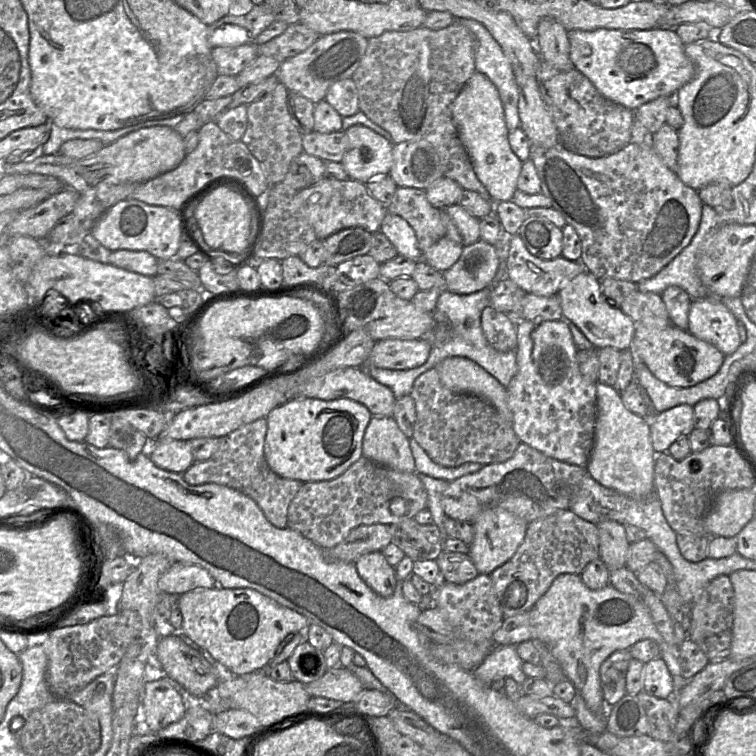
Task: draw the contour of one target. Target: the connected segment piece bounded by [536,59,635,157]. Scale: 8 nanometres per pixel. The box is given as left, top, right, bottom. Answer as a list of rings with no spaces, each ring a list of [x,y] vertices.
[[[541,59],[536,79],[554,119],[560,144],[571,152],[587,157],[603,157],[621,150],[631,142],[634,111],[605,98],[576,68],[561,71]]]

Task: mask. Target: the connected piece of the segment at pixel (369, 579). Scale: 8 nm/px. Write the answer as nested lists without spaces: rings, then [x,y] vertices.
[[[381,551],[360,556],[354,563],[360,578],[378,595],[387,598],[397,586],[395,568],[385,559]]]

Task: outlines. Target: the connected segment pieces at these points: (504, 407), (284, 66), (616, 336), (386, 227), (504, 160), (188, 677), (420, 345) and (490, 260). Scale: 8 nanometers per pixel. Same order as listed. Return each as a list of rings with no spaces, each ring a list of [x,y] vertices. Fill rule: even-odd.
[[[454,356],[442,360],[434,368],[447,389],[483,398],[496,408],[506,422],[513,423],[513,414],[507,404],[506,387],[477,363]]]
[[[339,31],[320,36],[310,47],[296,56],[281,62],[276,76],[289,92],[295,92],[307,98],[314,104],[325,99],[328,88],[335,82],[351,78],[362,60],[369,38],[353,31]]]
[[[585,270],[567,281],[557,293],[563,318],[576,325],[595,349],[612,347],[619,351],[629,349],[632,344],[635,322],[616,306],[611,306],[605,299],[600,281]]]
[[[387,213],[379,231],[389,239],[400,256],[405,256],[414,261],[422,259],[423,252],[418,247],[416,234],[402,217]]]
[[[475,71],[452,103],[452,118],[459,138],[472,161],[474,171],[489,192],[492,201],[511,201],[517,190],[523,162],[512,151],[503,105],[493,82]]]
[[[177,636],[160,638],[156,657],[167,676],[193,696],[208,696],[218,683],[214,668]]]
[[[424,338],[379,340],[371,349],[366,365],[390,370],[415,368],[426,362],[431,348]]]
[[[480,239],[464,246],[459,259],[443,272],[445,289],[461,295],[478,292],[493,285],[498,268],[495,246]]]

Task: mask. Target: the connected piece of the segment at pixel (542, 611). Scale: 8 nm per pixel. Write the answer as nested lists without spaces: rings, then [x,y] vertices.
[[[560,574],[528,613],[532,640],[546,644],[561,665],[567,680],[582,696],[588,710],[595,715],[601,715],[603,708],[599,677],[602,662],[615,651],[629,649],[640,640],[652,639],[659,645],[659,657],[664,660],[672,677],[673,701],[686,682],[679,664],[680,645],[666,643],[648,609],[633,596],[621,593],[611,585],[591,590],[578,574]]]

